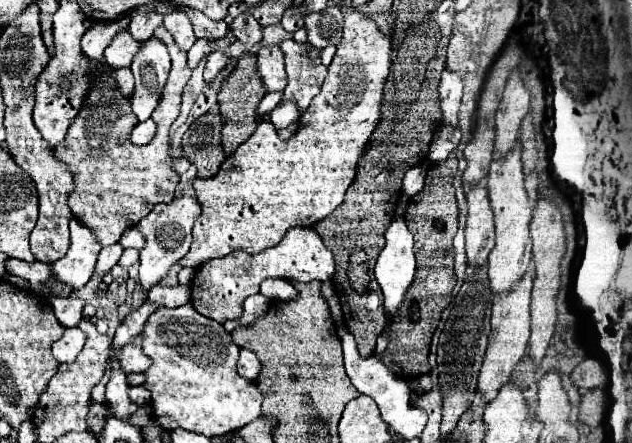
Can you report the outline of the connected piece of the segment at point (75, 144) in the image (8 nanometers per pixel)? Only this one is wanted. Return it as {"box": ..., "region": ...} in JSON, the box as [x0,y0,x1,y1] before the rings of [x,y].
{"box":[55,25,191,247],"region":[[[163,25],[155,29],[155,37],[165,39],[173,65],[163,87],[161,101],[151,115],[151,119],[157,123],[153,141],[138,146],[127,139],[131,127],[137,123],[135,113],[131,111],[131,101],[123,99],[123,95],[119,95],[119,89],[115,87],[115,81],[103,75],[103,79],[95,83],[93,91],[89,91],[81,113],[73,119],[67,139],[59,143],[59,147],[55,147],[55,159],[67,163],[73,173],[75,191],[69,193],[71,213],[77,221],[93,231],[103,247],[115,245],[121,233],[137,225],[153,205],[173,201],[173,193],[179,183],[179,175],[171,167],[169,131],[179,115],[181,91],[191,77],[191,69],[187,67],[187,53],[175,45],[173,37]]]}

